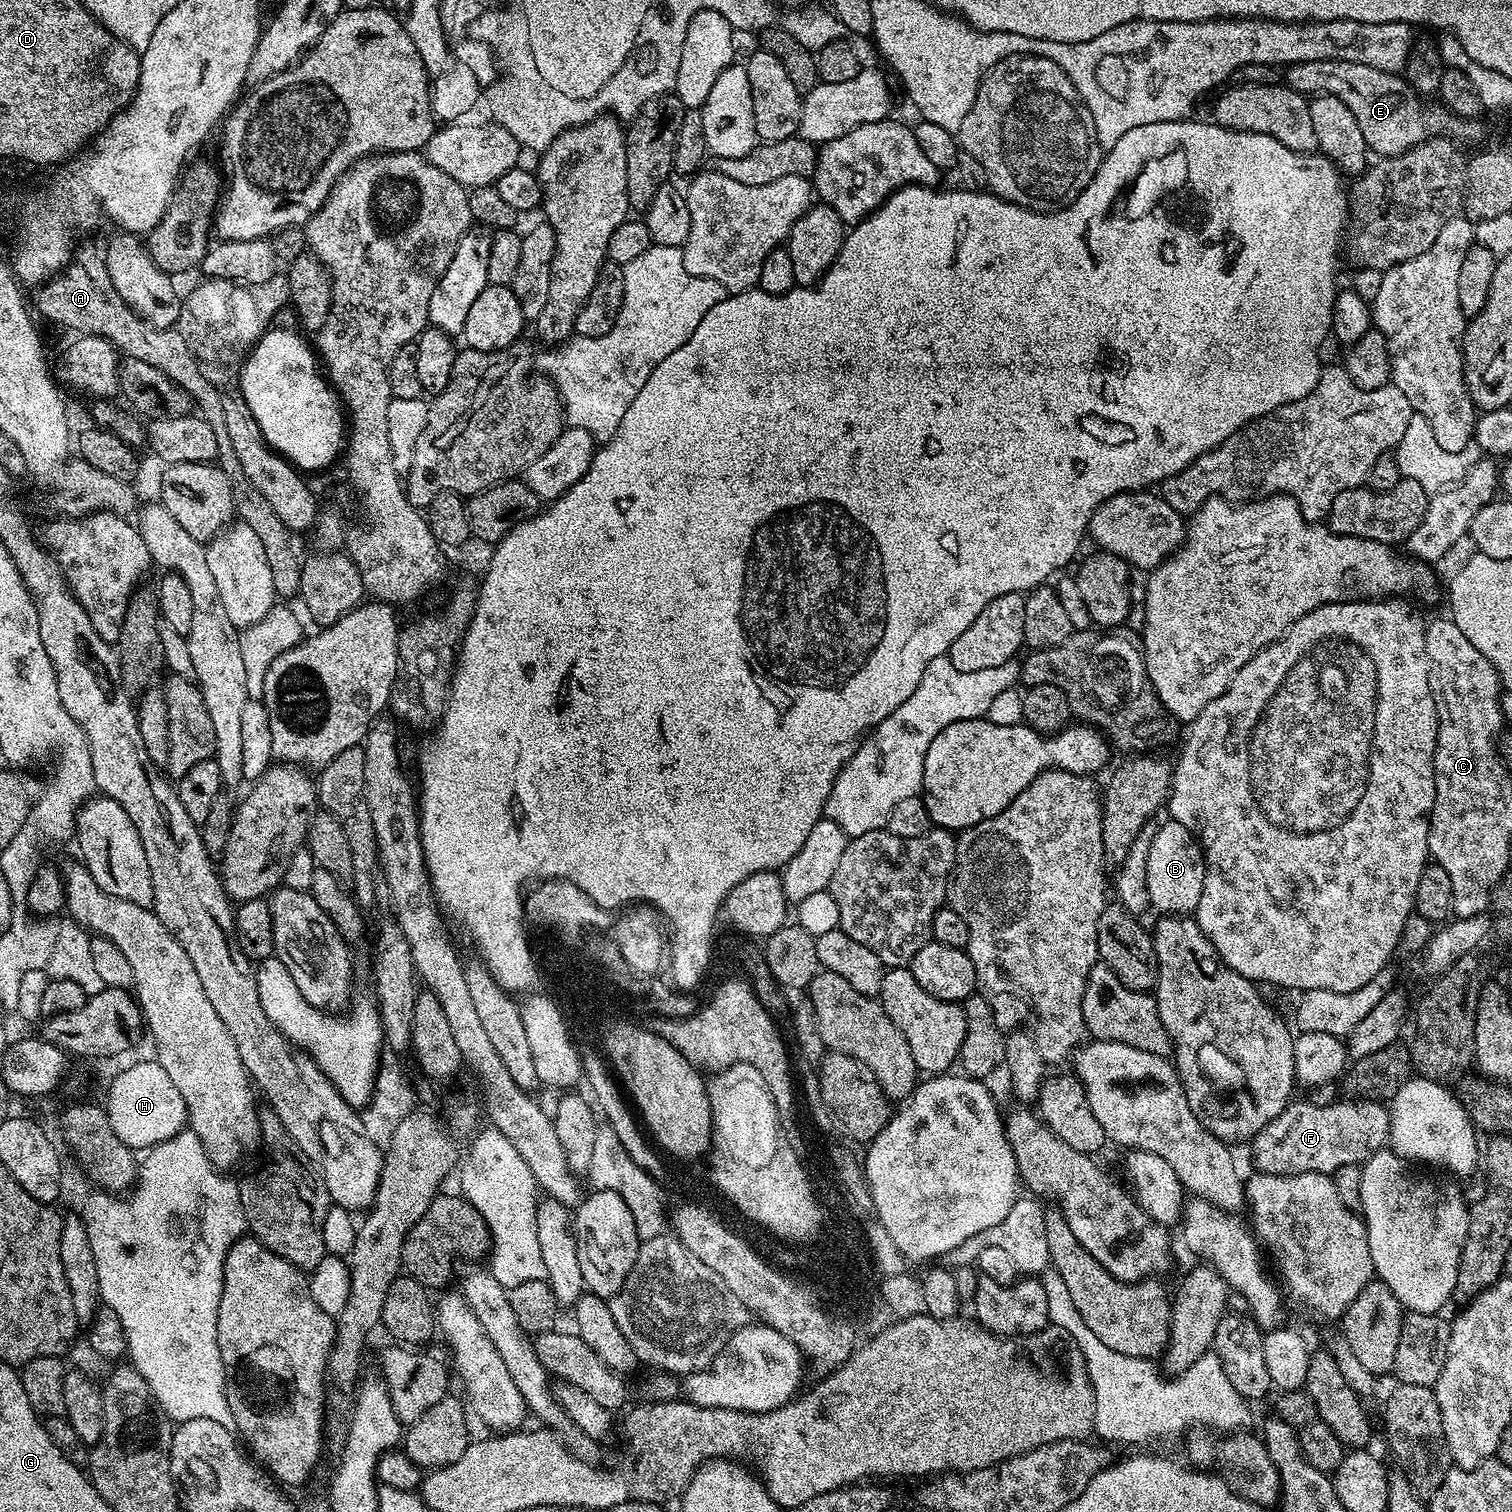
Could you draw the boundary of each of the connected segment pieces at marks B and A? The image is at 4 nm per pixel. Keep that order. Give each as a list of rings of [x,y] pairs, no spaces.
[[[1171,818],[1165,819],[1160,825],[1160,829],[1154,837],[1154,844],[1150,849],[1149,868],[1148,868],[1148,903],[1154,909],[1157,908],[1157,913],[1160,914],[1175,914],[1178,916],[1186,916],[1195,913],[1198,906],[1198,898],[1202,898],[1202,886],[1204,885],[1204,849],[1200,847],[1199,840],[1192,835],[1190,830],[1186,830],[1186,826],[1179,824],[1177,820]]]
[[[92,248],[75,249],[74,255],[68,261],[68,267],[57,272],[51,280],[35,289],[36,308],[52,324],[61,324],[64,328],[76,332],[80,336],[101,336],[111,342],[125,357],[138,358],[147,365],[162,370],[164,378],[176,383],[188,395],[193,405],[197,404],[206,422],[214,430],[214,438],[218,438],[218,467],[226,474],[232,487],[232,501],[236,507],[235,515],[239,523],[248,524],[255,534],[258,534],[263,549],[266,550],[267,565],[270,566],[271,577],[274,580],[274,590],[277,597],[295,597],[300,591],[301,557],[296,557],[296,548],[292,545],[293,533],[275,514],[273,507],[266,498],[254,488],[250,479],[246,478],[234,447],[226,434],[225,419],[221,393],[198,370],[198,362],[194,354],[190,354],[190,346],[186,346],[186,338],[176,328],[155,328],[150,322],[143,320],[131,306],[118,294],[112,281],[112,275],[104,264],[104,257]]]

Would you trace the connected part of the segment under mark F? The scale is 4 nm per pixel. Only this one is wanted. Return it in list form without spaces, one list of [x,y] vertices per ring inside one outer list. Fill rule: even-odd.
[[[1301,1098],[1295,1102],[1289,1102],[1257,1136],[1252,1137],[1252,1160],[1255,1171],[1274,1174],[1275,1176],[1293,1176],[1294,1174],[1306,1174],[1307,1172],[1326,1172],[1333,1174],[1339,1167],[1347,1164],[1362,1165],[1371,1158],[1374,1153],[1385,1147],[1389,1139],[1389,1109],[1383,1103],[1374,1100],[1362,1100],[1343,1104],[1337,1102],[1318,1106]]]

